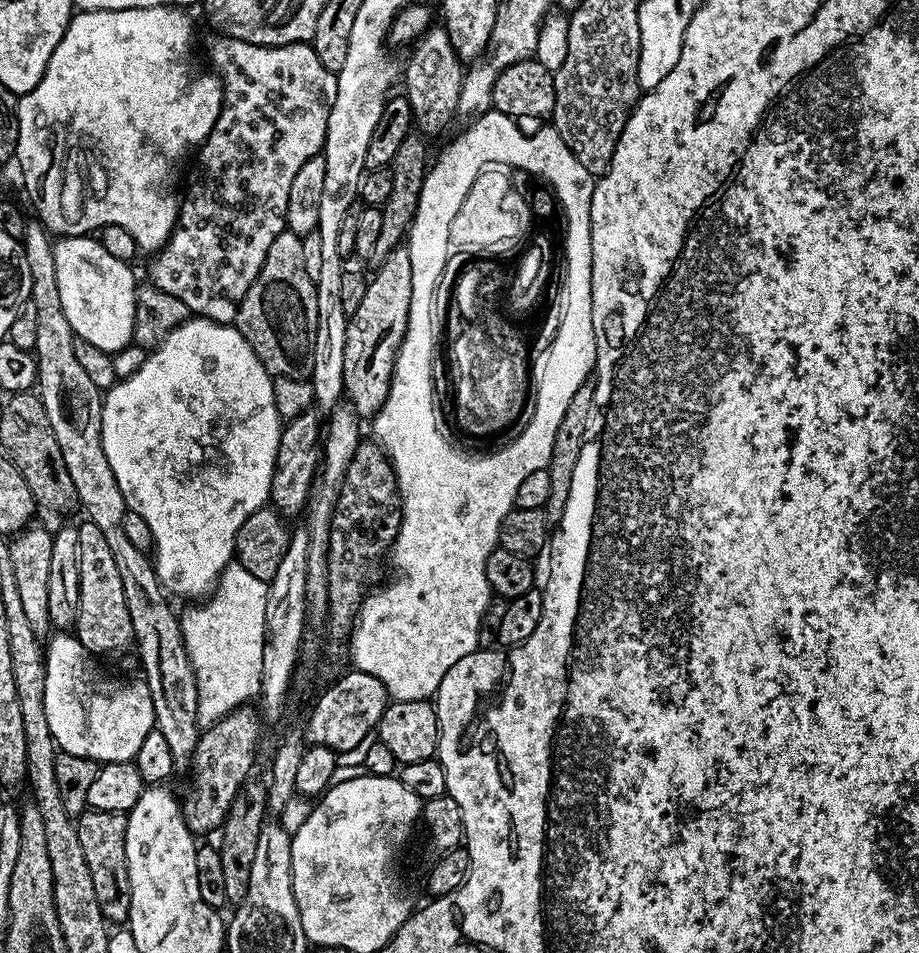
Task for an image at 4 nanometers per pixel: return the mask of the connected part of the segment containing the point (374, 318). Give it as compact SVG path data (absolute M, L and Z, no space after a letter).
M401 246L393 250L384 260L375 265L376 273L371 274L365 286L365 293L358 310L348 317L346 326L346 354L344 355L344 391L347 403L351 404L357 416L361 418L375 417L376 411L384 405L390 390L392 370L396 361L396 351L406 332L408 315L410 314L410 254L407 247Z

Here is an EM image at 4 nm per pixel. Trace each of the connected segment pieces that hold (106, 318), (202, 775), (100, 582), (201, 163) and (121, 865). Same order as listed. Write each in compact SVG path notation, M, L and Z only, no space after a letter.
M92 234L87 236L61 236L53 243L52 249L54 250L54 266L58 273L58 294L62 297L62 310L66 310L66 322L70 322L73 332L76 333L79 339L90 342L93 346L98 346L98 350L109 354L122 351L126 345L132 343L132 331L134 330L134 306L136 305L138 279L136 280L135 274L128 269L131 267L125 261L110 255L100 244L99 239Z
M241 706L226 713L218 722L207 725L201 731L198 746L190 757L192 789L182 796L182 807L186 826L197 838L204 838L207 832L215 833L223 825L238 790L249 779L251 772L248 771L256 760L256 747L260 744L261 720L250 709Z
M90 522L79 525L78 546L80 547L80 597L78 598L78 618L74 629L75 639L86 652L120 652L127 644L133 643L130 610L126 610L126 594L122 594L122 578L118 575L118 565L114 562L114 554L110 554L110 545L102 530Z
M216 34L213 37L213 40L208 44L209 57L207 56L207 59L216 75L220 77L220 86L224 90L224 104L210 130L210 134L195 153L196 165L193 166L192 173L189 176L187 173L186 176L186 187L182 192L180 212L176 216L176 226L173 228L168 241L164 243L163 248L155 253L154 259L156 261L152 264L150 280L157 288L166 290L166 294L174 294L174 298L182 298L182 302L186 302L189 313L205 320L213 320L219 324L232 324L236 319L236 311L246 294L246 290L250 290L254 278L260 273L260 267L266 258L266 250L270 250L270 242L274 242L274 238L278 238L278 234L285 231L286 202L290 194L290 182L294 182L294 174L298 174L298 170L302 168L304 163L319 155L324 147L326 126L336 97L336 73L326 70L326 66L322 66L322 62L318 62L318 54L308 42L267 48L261 44L242 42L238 38L230 38L229 36Z
M86 810L76 820L78 842L82 842L86 866L90 866L90 878L94 881L94 894L98 894L98 906L105 921L112 926L127 925L130 914L130 874L126 866L127 821L125 813L110 810Z

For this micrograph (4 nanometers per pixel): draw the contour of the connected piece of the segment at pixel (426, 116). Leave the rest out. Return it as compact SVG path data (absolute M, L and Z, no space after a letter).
M432 26L415 41L408 65L402 68L403 95L408 97L412 108L414 128L425 138L436 136L457 115L458 94L464 81L465 65L457 56L454 46L450 46L448 31L443 26Z

